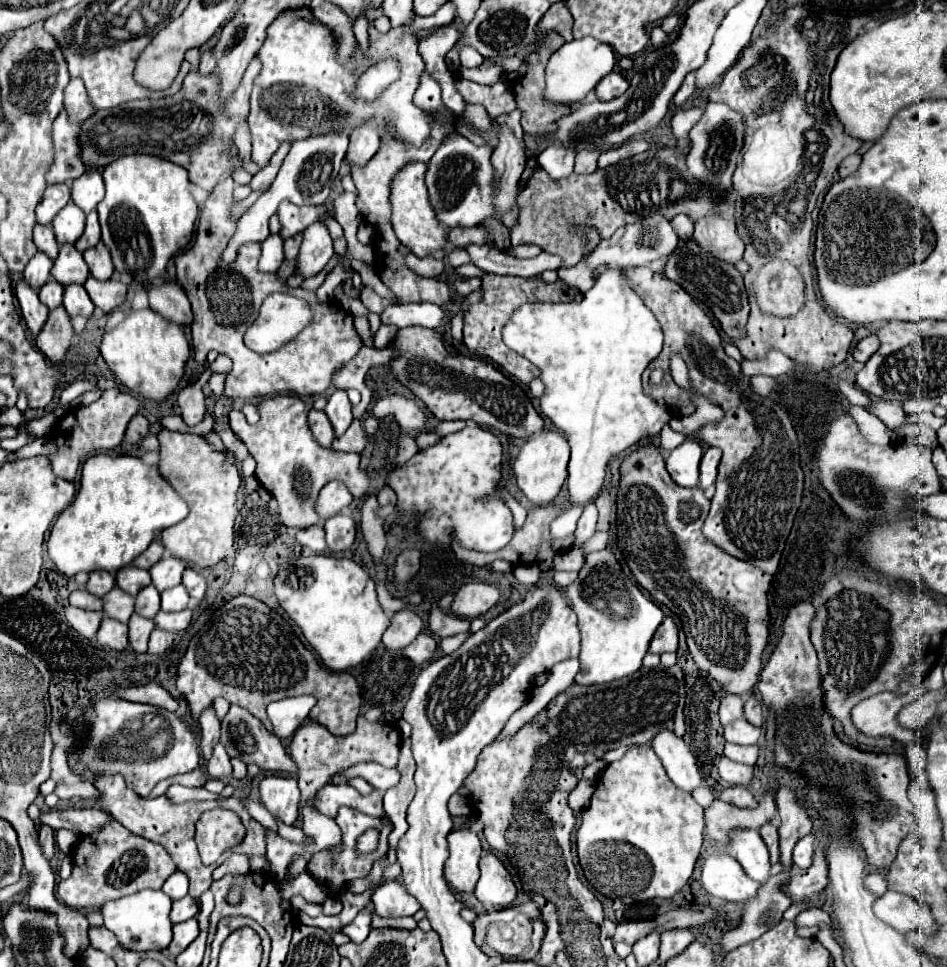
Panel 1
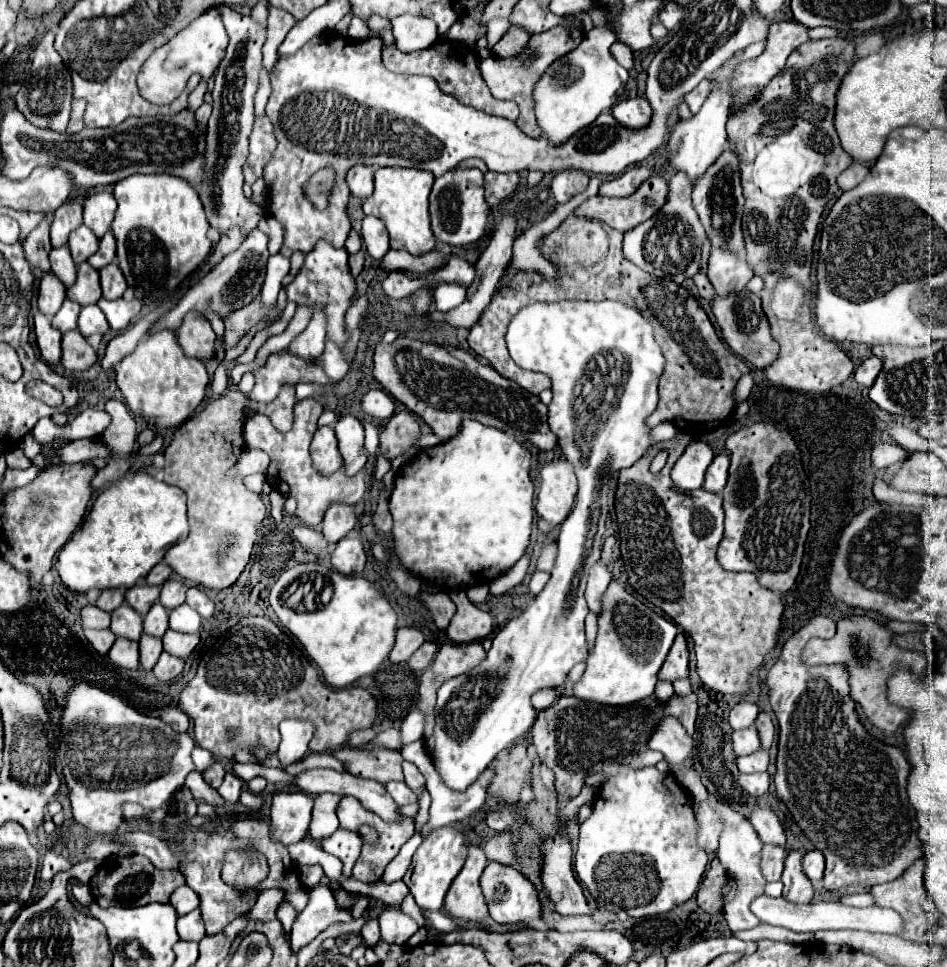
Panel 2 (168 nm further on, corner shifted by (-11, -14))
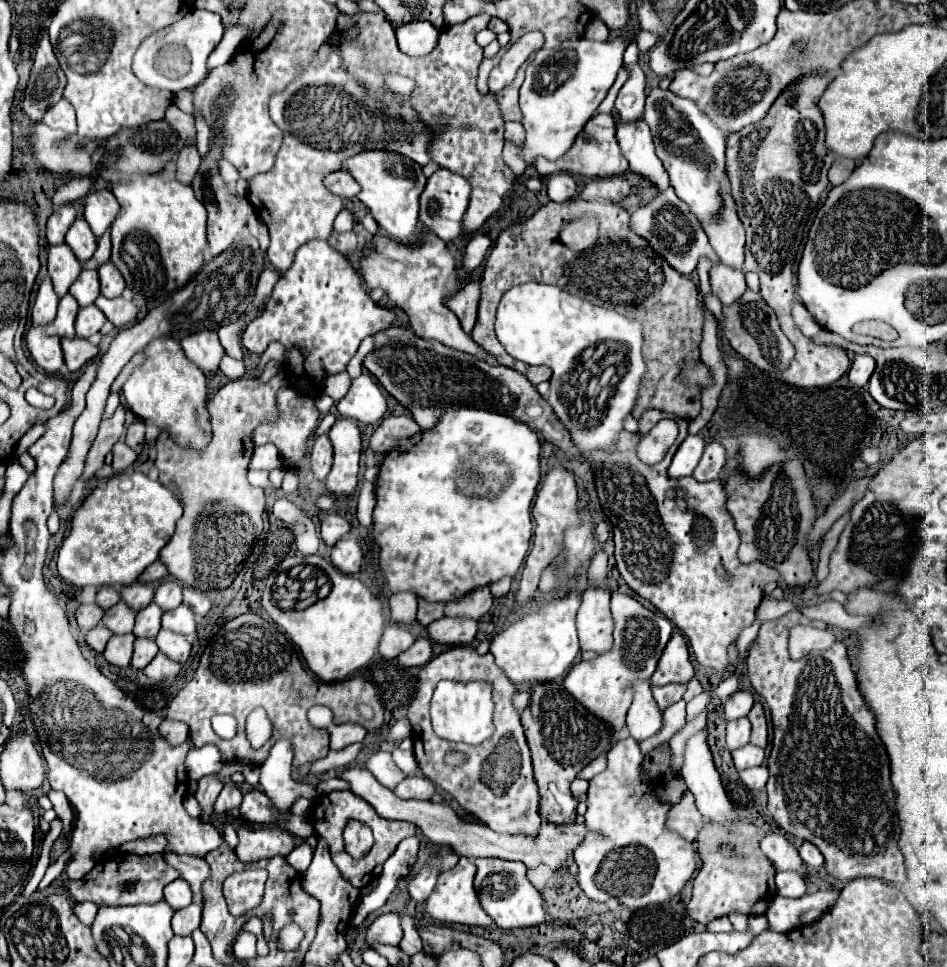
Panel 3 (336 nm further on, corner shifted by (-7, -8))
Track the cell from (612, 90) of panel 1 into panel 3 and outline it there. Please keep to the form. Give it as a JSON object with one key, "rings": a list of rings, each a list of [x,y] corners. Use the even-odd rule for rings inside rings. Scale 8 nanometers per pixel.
{"rings":[[[644,120],[616,126],[616,138],[624,158],[630,162],[630,172],[650,182],[658,194],[670,186],[668,172],[664,170],[660,158],[654,152],[654,142],[650,128]]]}

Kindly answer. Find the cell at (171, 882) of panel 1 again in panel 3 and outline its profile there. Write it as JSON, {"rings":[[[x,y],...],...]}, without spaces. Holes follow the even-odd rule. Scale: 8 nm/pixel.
{"rings":[[[178,878],[178,880],[170,882],[170,884],[164,888],[164,900],[166,900],[174,910],[178,910],[178,908],[190,906],[190,902],[194,900],[194,896],[192,896],[192,890],[190,890],[188,882],[182,880],[182,878]]]}

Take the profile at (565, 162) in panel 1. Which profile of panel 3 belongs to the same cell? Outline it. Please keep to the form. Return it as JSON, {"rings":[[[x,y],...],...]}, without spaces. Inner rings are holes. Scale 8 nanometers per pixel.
{"rings":[[[566,172],[550,176],[548,178],[548,196],[550,196],[550,200],[554,200],[558,204],[570,202],[576,196],[576,182],[574,182],[574,178],[570,174],[566,174]]]}

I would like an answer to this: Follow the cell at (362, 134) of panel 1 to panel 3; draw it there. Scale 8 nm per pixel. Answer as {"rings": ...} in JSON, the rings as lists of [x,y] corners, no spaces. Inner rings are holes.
{"rings":[[[338,170],[338,172],[332,172],[332,174],[328,174],[326,178],[324,178],[324,186],[332,192],[332,194],[336,194],[336,196],[340,196],[340,198],[354,198],[358,192],[360,192],[360,186],[358,186],[358,182],[346,172],[346,170]]]}

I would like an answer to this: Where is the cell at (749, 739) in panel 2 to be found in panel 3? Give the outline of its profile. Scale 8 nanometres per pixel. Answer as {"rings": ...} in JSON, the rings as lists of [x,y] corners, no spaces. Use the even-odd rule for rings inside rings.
{"rings":[[[748,718],[728,722],[728,726],[726,726],[728,750],[736,750],[738,746],[744,746],[748,742],[750,742],[750,722],[748,722]]]}

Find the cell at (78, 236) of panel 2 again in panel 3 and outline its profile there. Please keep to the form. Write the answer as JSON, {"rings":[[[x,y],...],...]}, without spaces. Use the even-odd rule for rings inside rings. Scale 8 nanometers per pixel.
{"rings":[[[78,218],[70,226],[70,230],[66,234],[66,244],[72,248],[72,252],[76,254],[76,258],[80,262],[86,262],[88,258],[92,258],[92,254],[96,252],[96,246],[98,246],[96,236],[92,234],[92,230],[84,218]]]}

